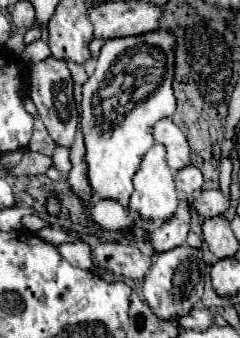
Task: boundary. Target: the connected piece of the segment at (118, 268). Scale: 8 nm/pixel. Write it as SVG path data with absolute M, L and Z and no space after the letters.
M106 242L98 244L94 250L94 260L100 268L114 272L116 276L142 280L146 272L150 270L150 258L144 256L136 246L132 244L118 244L118 242Z

